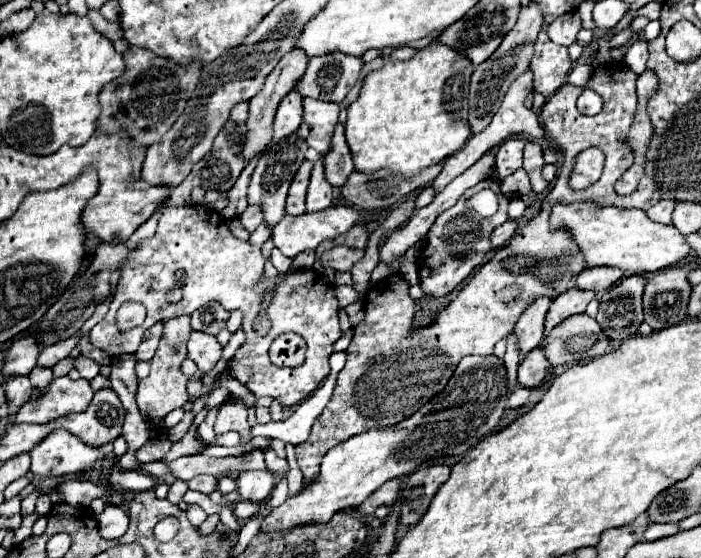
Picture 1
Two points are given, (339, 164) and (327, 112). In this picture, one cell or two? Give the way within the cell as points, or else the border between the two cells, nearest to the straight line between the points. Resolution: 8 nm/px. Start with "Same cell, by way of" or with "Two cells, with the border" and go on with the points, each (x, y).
Two cells, with the border (323, 158), (332, 150), (332, 139), (338, 123)

